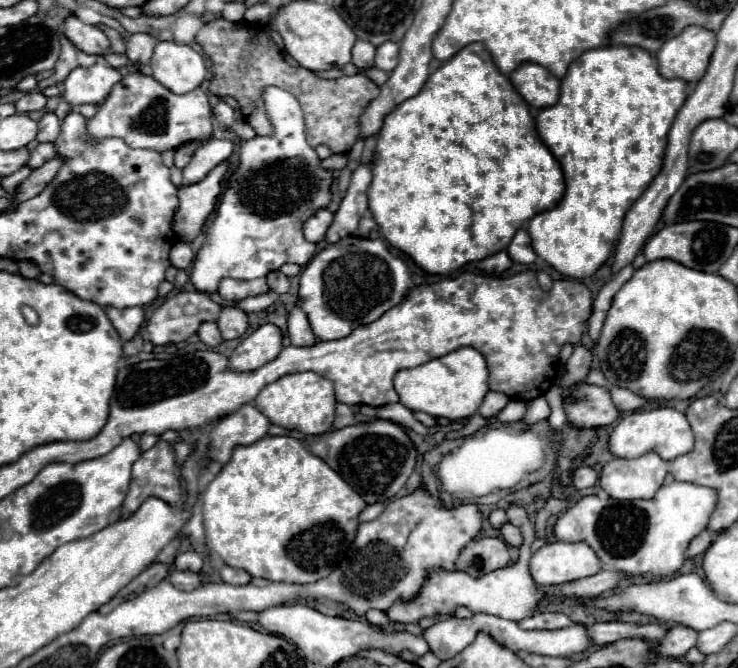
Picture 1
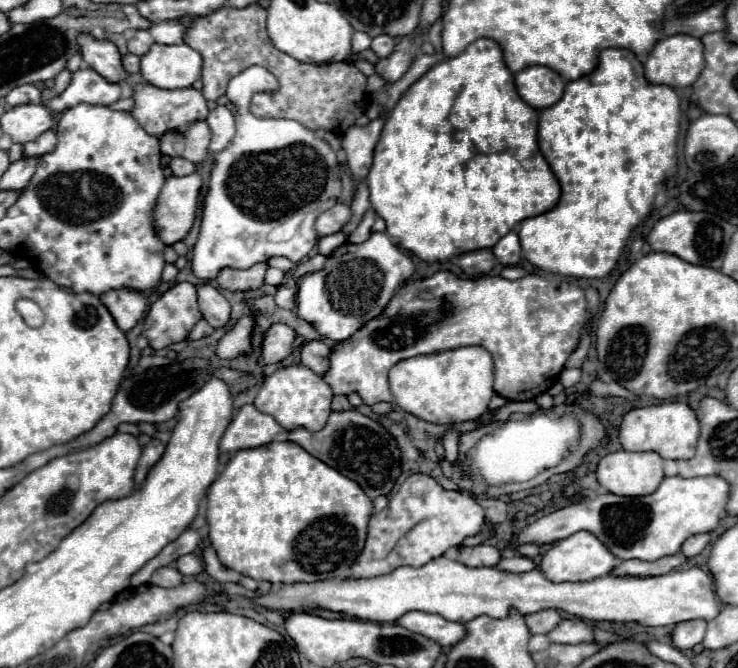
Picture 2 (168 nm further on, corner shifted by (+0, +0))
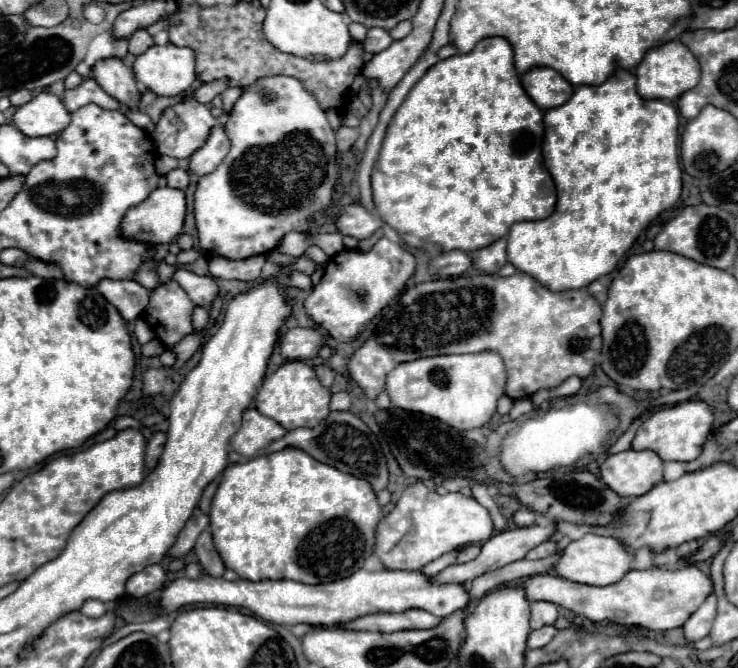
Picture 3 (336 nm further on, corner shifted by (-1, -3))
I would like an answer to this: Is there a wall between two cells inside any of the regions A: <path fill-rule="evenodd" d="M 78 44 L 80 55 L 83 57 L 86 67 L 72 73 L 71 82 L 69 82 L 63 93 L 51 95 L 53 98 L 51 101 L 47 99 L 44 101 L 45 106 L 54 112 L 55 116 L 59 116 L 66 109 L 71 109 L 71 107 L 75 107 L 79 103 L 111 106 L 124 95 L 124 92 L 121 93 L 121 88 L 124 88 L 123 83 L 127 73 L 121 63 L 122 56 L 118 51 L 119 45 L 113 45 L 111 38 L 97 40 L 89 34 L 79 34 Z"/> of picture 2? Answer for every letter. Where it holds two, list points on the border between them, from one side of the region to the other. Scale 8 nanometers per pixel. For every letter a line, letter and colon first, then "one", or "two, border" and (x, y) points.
A: two, border (86, 66), (97, 71), (110, 82), (122, 85)

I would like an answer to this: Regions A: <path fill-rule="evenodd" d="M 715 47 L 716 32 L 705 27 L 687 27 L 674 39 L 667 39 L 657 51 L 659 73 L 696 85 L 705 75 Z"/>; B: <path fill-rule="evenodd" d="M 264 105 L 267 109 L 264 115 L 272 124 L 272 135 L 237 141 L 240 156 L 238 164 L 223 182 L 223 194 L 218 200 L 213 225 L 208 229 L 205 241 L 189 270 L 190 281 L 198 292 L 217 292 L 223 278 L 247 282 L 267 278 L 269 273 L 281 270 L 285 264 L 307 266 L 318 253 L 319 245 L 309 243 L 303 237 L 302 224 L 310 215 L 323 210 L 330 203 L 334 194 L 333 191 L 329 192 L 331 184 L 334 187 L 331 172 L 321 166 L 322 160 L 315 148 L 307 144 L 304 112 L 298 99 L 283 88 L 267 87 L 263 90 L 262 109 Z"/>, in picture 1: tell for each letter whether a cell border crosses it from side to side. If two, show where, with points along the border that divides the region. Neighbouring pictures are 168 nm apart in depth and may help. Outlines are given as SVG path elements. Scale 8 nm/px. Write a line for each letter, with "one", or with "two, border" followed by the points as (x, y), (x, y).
A: one
B: one

